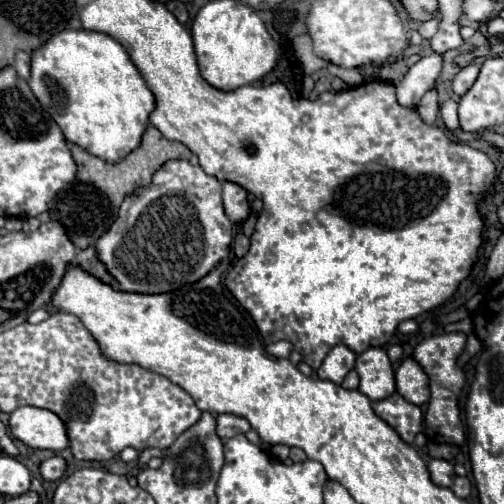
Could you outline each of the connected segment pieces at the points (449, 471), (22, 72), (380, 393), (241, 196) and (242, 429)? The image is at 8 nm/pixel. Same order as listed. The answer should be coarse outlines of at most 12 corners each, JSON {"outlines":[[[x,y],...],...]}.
{"outlines":[[[430,460],[430,478],[438,486],[452,486],[454,468],[446,460]],[[18,52],[14,68],[22,80],[30,78],[30,54]],[[368,348],[356,358],[358,390],[370,400],[396,392],[386,350]],[[224,182],[222,200],[232,222],[244,222],[250,212],[248,194]],[[218,414],[216,432],[222,440],[246,434],[250,424],[234,414]]]}

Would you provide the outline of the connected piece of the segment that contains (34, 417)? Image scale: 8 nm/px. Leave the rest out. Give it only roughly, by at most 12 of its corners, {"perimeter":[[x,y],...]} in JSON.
{"perimeter":[[46,408],[10,414],[10,434],[30,448],[68,448],[68,428]]}

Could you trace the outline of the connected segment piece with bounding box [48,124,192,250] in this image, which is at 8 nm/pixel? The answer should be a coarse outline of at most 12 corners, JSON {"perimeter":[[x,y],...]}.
{"perimeter":[[152,124],[120,164],[72,144],[74,182],[50,202],[50,220],[80,250],[116,220],[122,200],[148,186],[184,144]]}

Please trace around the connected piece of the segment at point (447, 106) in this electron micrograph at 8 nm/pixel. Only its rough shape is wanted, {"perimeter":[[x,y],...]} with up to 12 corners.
{"perimeter":[[446,100],[440,106],[444,124],[450,130],[460,130],[458,104]]}

